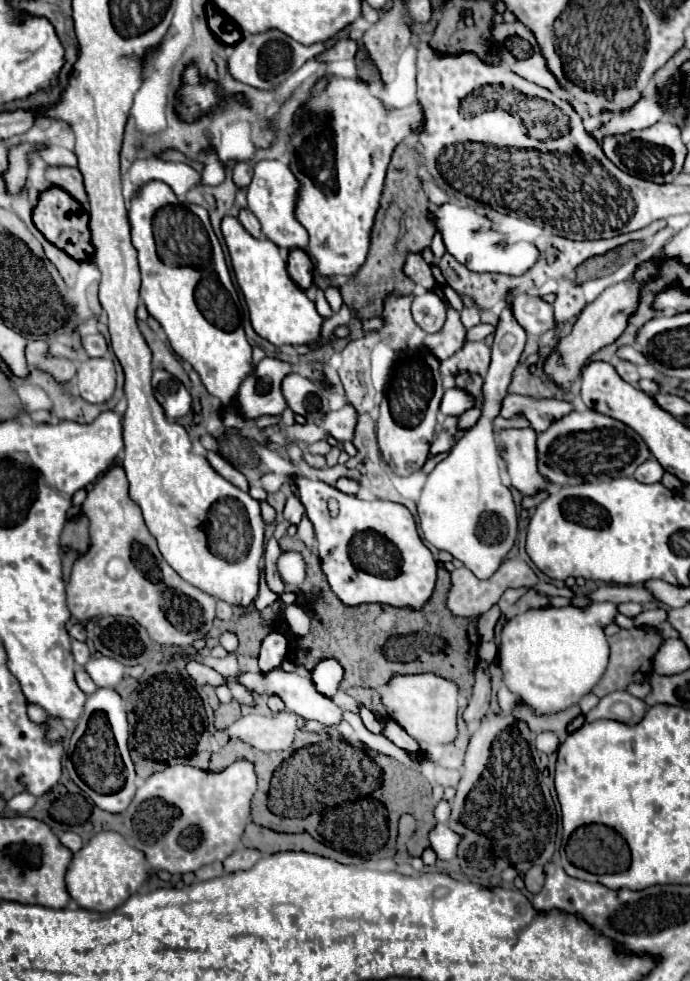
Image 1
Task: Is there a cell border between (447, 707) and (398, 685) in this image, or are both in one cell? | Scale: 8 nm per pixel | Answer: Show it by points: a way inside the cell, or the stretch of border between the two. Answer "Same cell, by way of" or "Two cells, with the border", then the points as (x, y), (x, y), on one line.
Same cell, by way of (423, 699)

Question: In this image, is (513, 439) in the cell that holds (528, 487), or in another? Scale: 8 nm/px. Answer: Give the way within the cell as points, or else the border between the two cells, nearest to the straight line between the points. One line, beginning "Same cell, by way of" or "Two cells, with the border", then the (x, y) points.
Same cell, by way of (523, 471)

